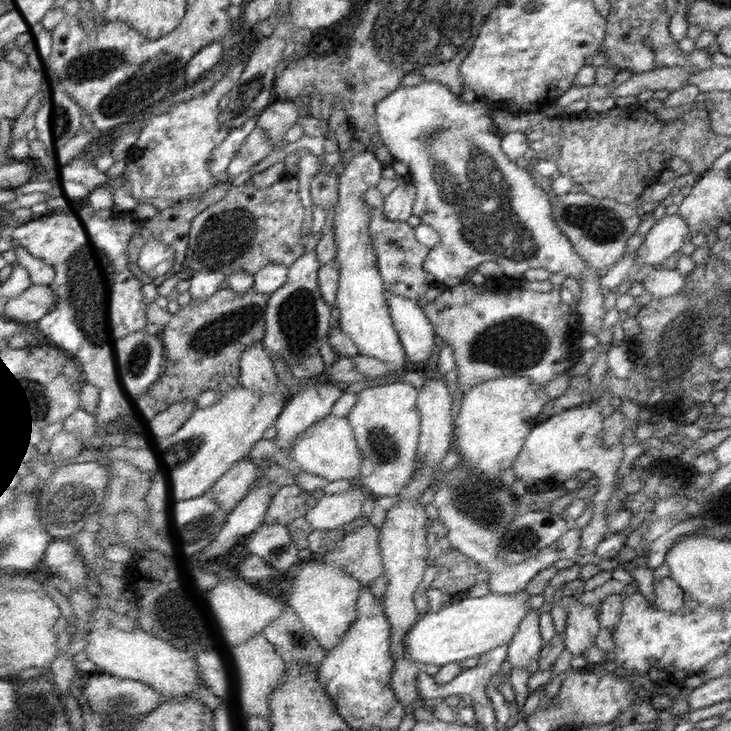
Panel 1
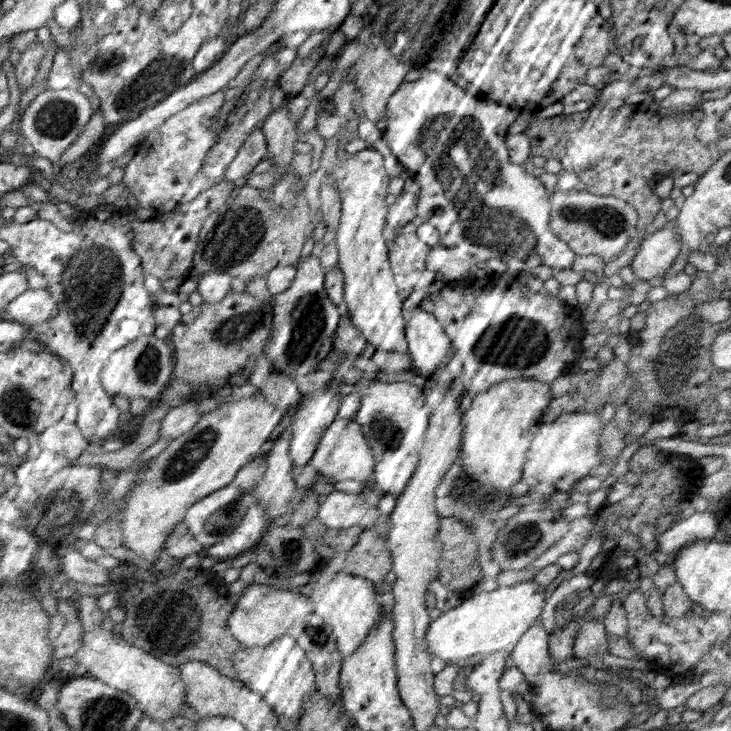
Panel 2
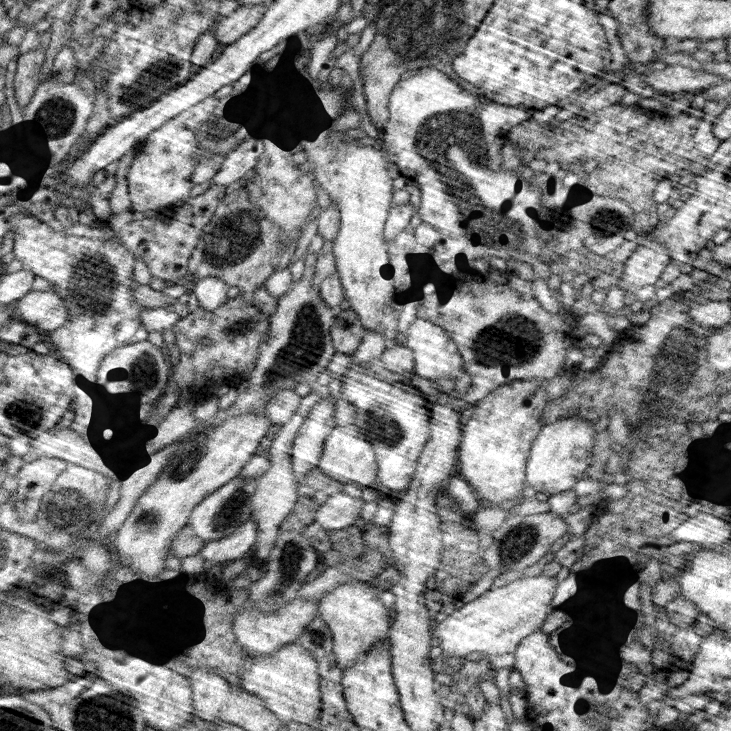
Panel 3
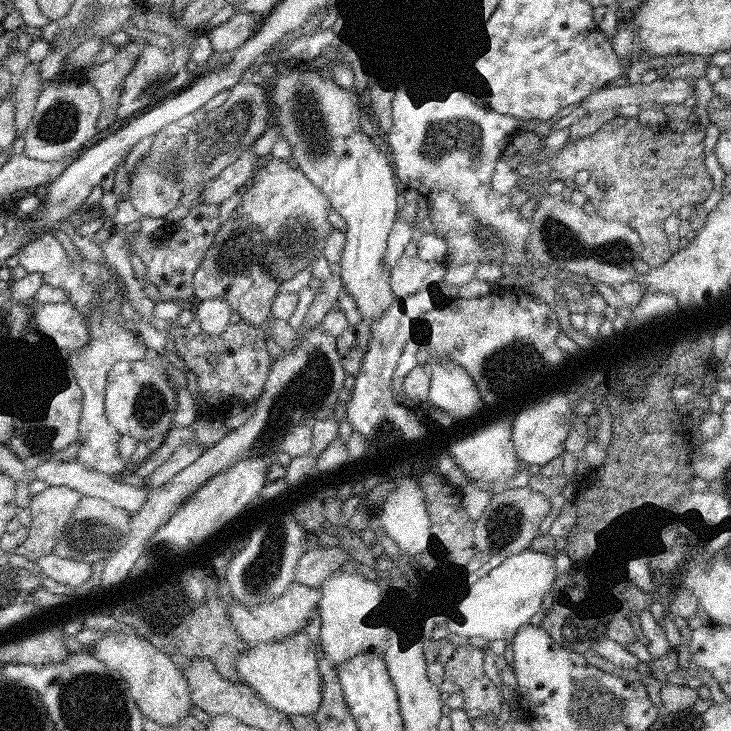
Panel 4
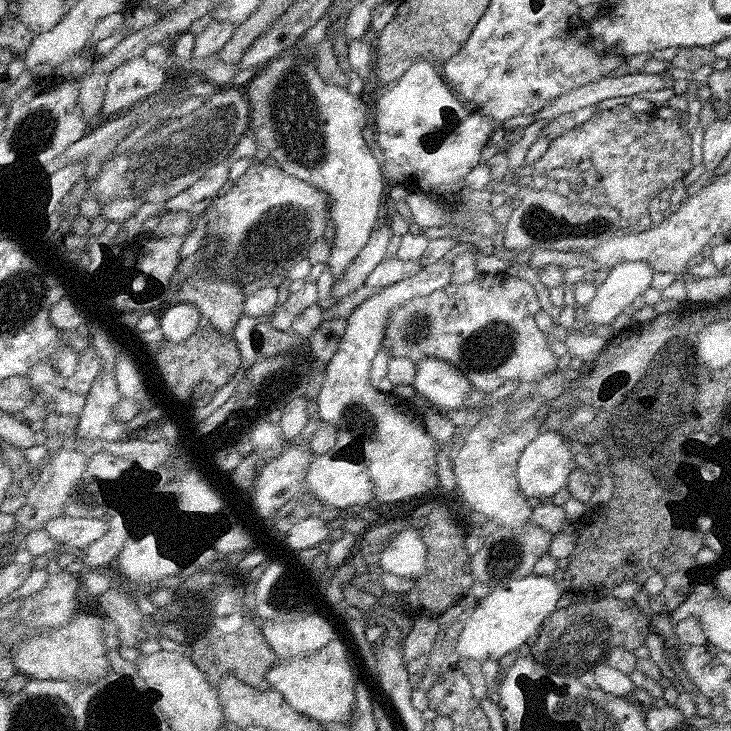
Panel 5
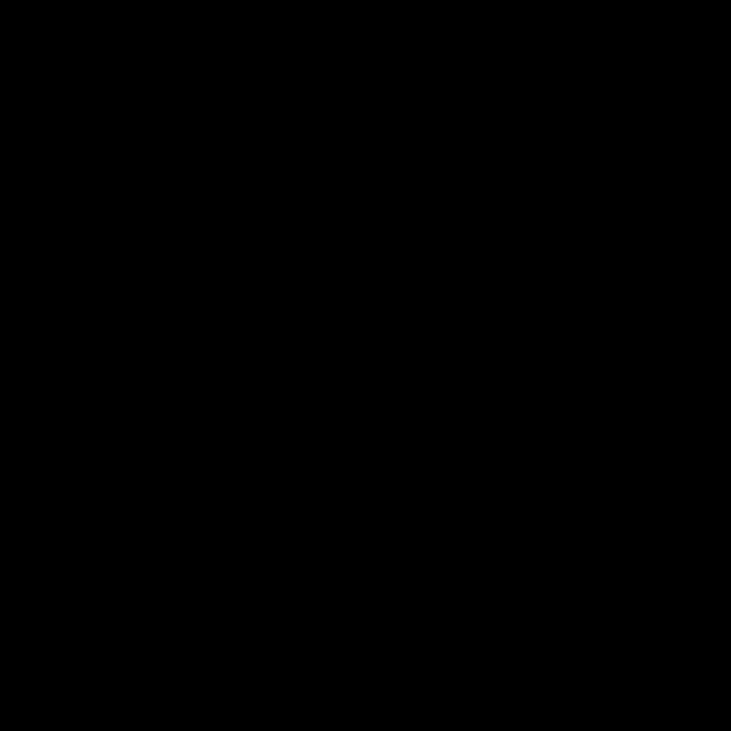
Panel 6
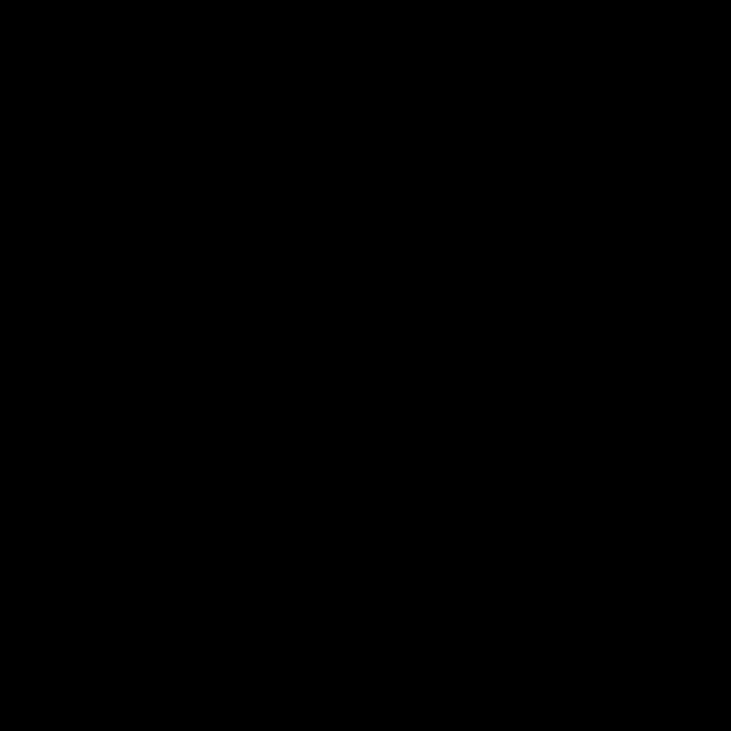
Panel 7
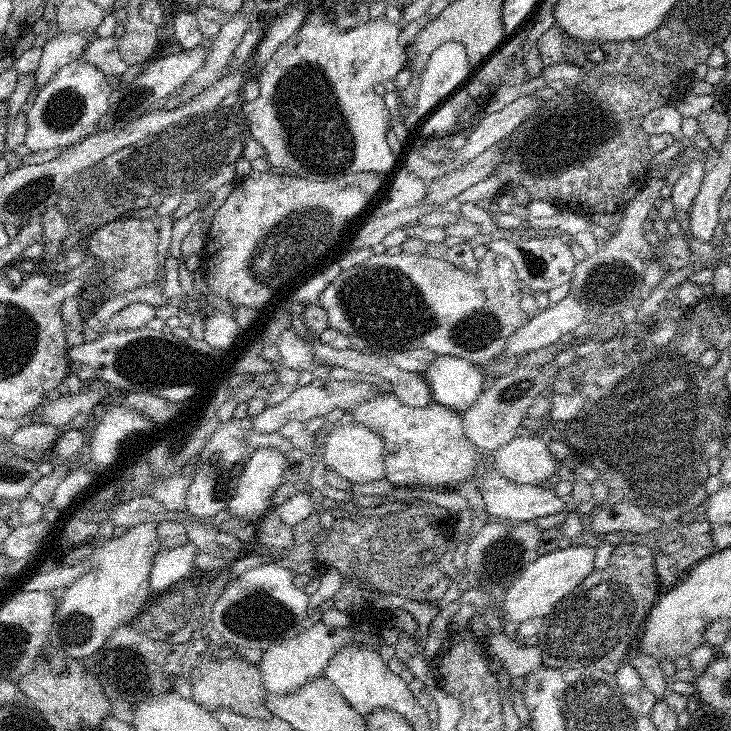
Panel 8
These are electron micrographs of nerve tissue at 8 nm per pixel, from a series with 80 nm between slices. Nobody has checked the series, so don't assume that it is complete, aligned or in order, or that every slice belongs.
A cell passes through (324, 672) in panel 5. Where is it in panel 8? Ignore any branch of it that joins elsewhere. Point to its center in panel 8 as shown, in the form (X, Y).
(320, 711)

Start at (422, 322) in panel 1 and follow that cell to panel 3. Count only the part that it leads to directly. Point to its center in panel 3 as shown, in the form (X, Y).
(437, 358)

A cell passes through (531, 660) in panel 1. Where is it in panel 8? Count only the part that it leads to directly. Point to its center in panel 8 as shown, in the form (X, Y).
(582, 723)

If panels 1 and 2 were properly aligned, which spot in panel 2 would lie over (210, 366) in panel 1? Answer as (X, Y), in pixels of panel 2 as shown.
(222, 362)

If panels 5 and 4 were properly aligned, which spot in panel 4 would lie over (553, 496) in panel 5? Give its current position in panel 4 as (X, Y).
(548, 461)

